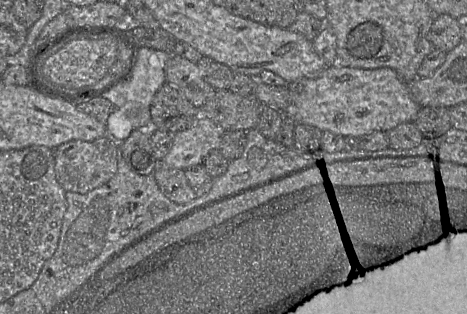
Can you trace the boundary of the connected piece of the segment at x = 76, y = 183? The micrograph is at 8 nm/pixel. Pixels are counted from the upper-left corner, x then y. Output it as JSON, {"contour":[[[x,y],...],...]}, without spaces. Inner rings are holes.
{"contour":[[[108,135],[94,141],[72,140],[56,147],[55,176],[66,192],[86,194],[107,183],[117,172],[117,144]]]}

